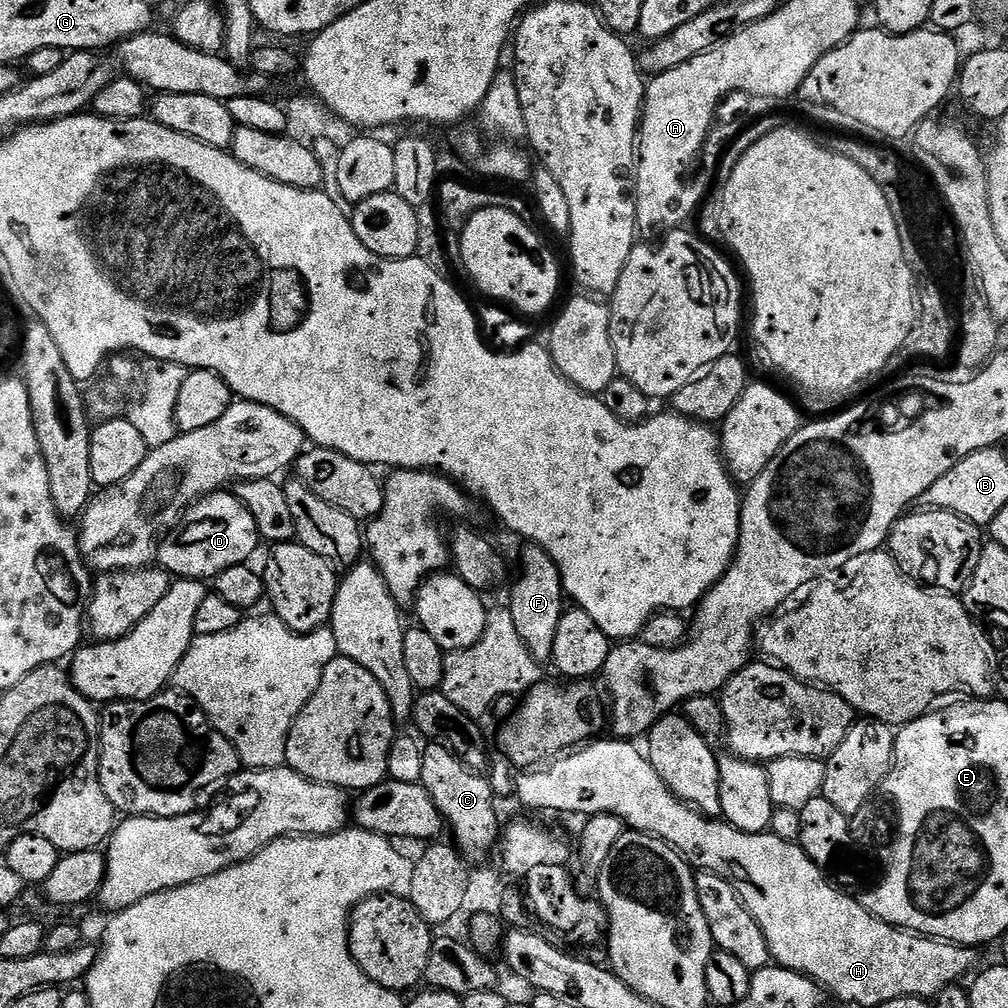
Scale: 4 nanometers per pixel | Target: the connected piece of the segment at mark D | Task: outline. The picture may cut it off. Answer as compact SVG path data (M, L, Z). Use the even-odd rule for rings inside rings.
M228 490L212 492L208 496L196 501L176 527L163 537L158 544L158 564L165 572L172 573L173 577L182 580L211 581L222 570L230 570L235 564L249 563L256 552L256 547L261 547L260 531L254 526L254 518L250 518L250 510L242 506L242 502L235 494Z

